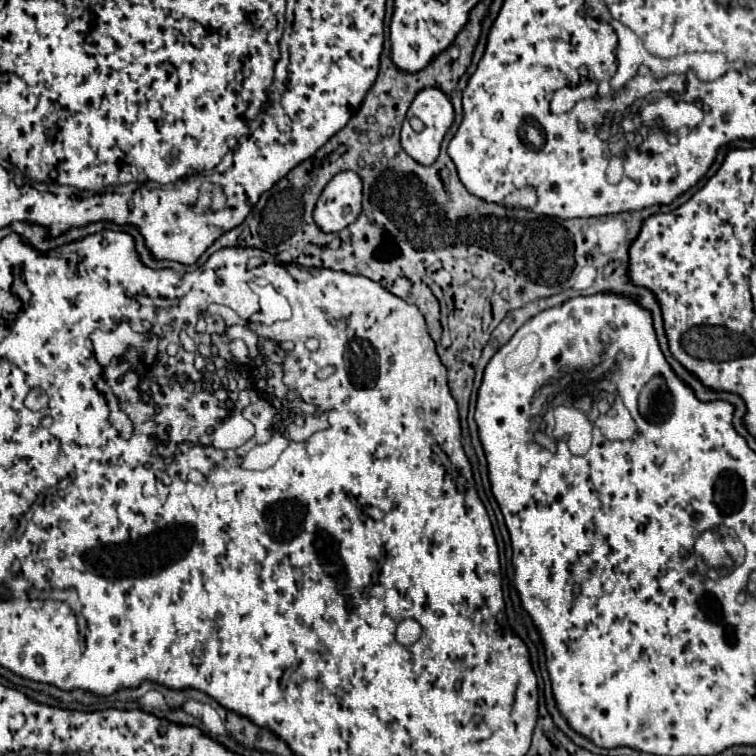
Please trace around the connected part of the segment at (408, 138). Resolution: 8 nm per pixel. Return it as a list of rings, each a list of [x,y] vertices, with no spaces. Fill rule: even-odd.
[[[428,87],[428,89],[418,91],[418,95],[414,97],[414,101],[412,101],[412,105],[410,105],[410,109],[408,109],[408,117],[406,117],[404,125],[402,125],[402,141],[400,141],[400,143],[402,143],[404,151],[406,151],[412,159],[416,159],[418,163],[422,163],[422,165],[434,163],[434,159],[438,157],[438,151],[440,151],[440,143],[442,143],[446,131],[450,129],[452,121],[454,121],[452,103],[450,103],[450,99],[448,99],[440,89]],[[412,115],[416,115],[416,117],[424,123],[424,129],[422,129],[422,131],[414,131],[414,129],[410,127],[408,119],[410,119]]]

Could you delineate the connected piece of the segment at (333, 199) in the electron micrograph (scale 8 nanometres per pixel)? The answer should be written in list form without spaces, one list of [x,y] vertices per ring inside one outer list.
[[[354,171],[338,173],[322,191],[314,209],[314,221],[326,233],[354,223],[362,211],[362,181]]]

